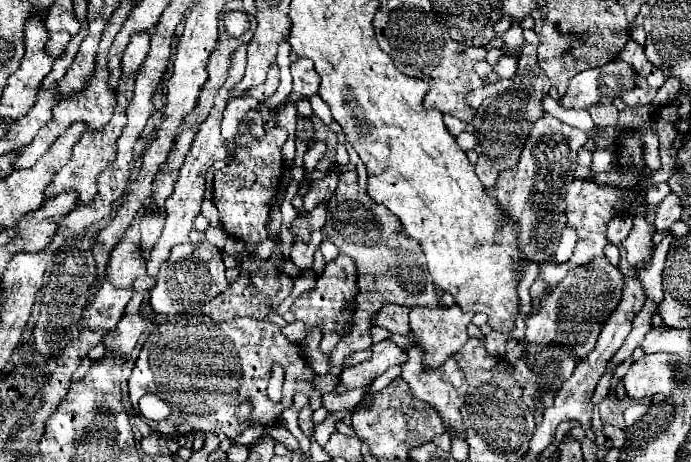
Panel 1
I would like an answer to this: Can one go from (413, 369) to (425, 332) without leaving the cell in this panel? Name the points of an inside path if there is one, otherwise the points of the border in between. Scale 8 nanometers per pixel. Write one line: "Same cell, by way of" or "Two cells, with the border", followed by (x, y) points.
Two cells, with the border (416, 341), (421, 346), (421, 349), (425, 351), (425, 367), (439, 368), (450, 356), (454, 355)

